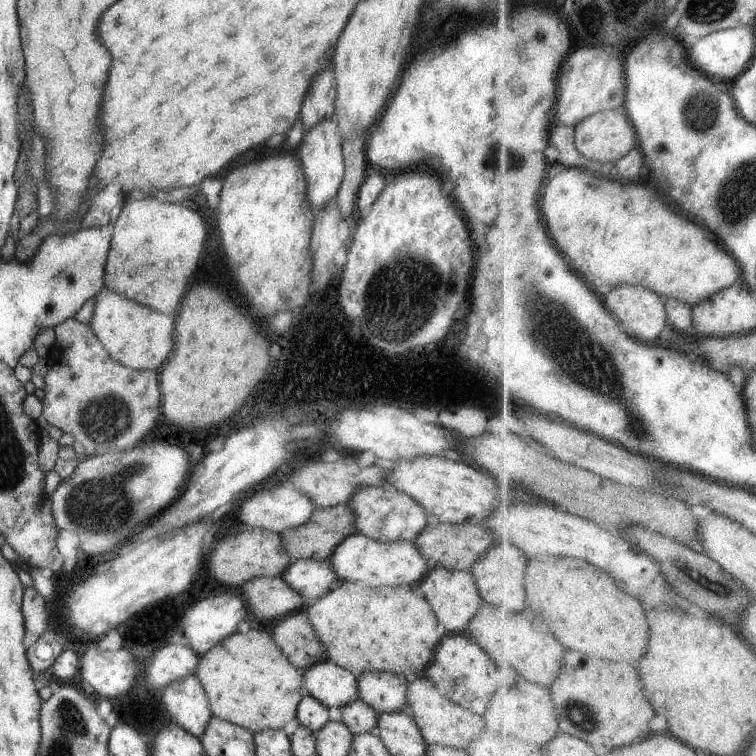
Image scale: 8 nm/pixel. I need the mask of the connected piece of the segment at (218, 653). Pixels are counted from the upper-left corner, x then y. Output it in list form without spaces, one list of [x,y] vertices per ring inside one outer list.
[[[254,624],[248,632],[236,631],[224,638],[222,644],[216,644],[212,650],[199,655],[195,674],[207,694],[213,716],[242,726],[253,734],[262,730],[280,730],[294,722],[300,700],[308,695],[301,671],[290,664],[270,634]]]

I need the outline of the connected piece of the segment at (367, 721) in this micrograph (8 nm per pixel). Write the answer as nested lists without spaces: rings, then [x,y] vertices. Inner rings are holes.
[[[360,698],[350,702],[348,706],[340,706],[334,712],[334,717],[342,721],[353,735],[372,732],[378,724],[378,713]]]

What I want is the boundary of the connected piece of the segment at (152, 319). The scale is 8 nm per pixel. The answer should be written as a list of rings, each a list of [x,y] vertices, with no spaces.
[[[104,288],[95,296],[93,315],[89,323],[92,332],[108,351],[112,360],[134,370],[159,370],[174,350],[174,318],[148,310],[134,300],[112,294]]]

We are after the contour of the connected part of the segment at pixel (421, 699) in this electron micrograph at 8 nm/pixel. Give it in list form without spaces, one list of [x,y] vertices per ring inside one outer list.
[[[423,675],[408,684],[406,702],[408,704],[402,708],[402,711],[408,713],[414,719],[418,728],[420,728],[422,738],[430,746],[432,744],[448,746],[464,751],[464,748],[468,748],[480,736],[480,730],[484,730],[484,718],[482,716],[472,714],[468,710],[460,712],[461,707],[438,692],[438,688],[434,686],[432,680],[428,680]]]

